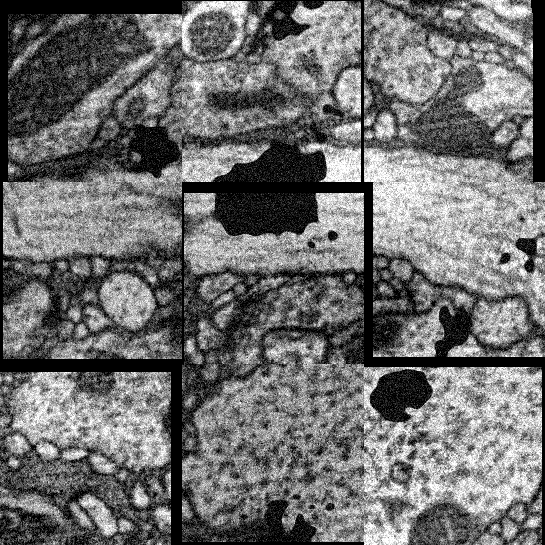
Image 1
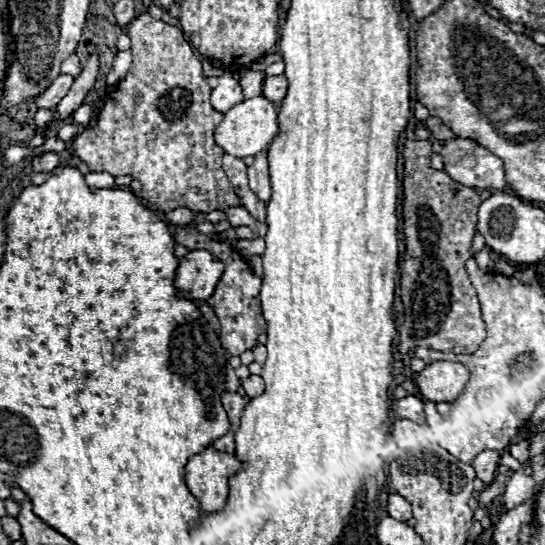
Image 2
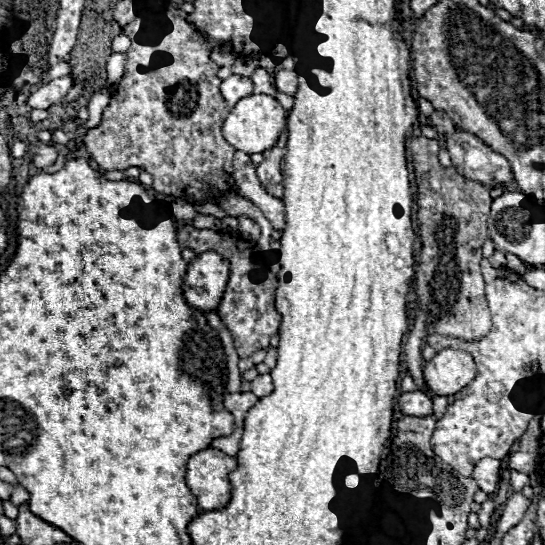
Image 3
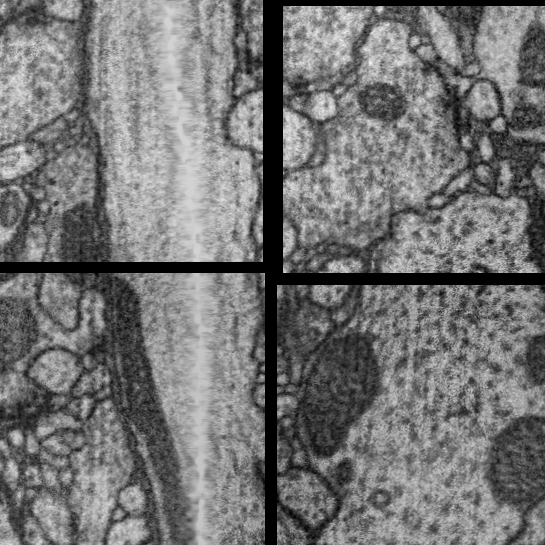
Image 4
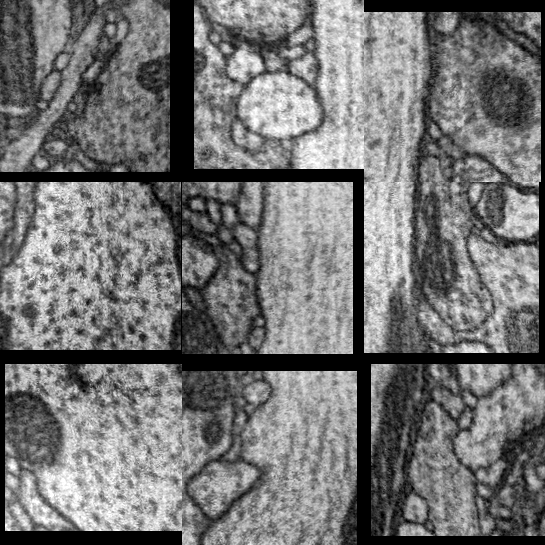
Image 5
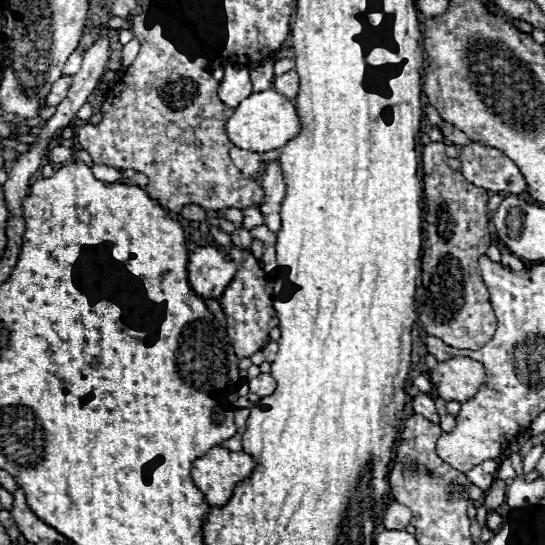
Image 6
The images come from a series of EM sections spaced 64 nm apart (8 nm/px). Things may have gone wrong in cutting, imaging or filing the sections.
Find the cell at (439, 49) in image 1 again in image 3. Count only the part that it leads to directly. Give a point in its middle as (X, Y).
(487, 473)

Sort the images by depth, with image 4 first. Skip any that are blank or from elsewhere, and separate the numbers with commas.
4, 5, 6, 2, 3, 1

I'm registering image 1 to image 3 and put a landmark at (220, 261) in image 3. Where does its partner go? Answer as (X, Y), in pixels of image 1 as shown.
(267, 336)

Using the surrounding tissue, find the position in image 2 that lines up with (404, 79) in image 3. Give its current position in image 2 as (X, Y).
(398, 79)

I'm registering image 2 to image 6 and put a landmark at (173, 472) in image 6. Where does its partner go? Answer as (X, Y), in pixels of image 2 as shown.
(170, 475)

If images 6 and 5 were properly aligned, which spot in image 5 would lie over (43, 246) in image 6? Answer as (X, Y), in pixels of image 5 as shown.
(47, 232)

